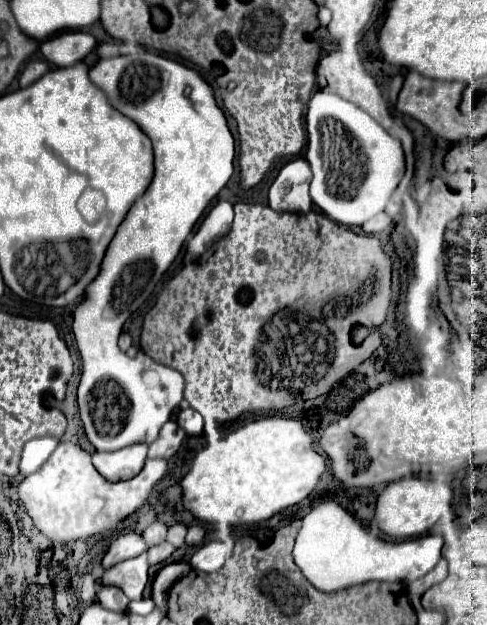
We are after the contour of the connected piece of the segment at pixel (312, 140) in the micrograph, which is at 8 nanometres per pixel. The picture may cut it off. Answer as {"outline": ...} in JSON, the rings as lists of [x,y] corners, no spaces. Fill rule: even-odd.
{"outline":[[[322,90],[314,92],[308,102],[306,132],[306,160],[314,172],[310,182],[312,202],[328,218],[344,226],[360,226],[368,216],[382,212],[390,198],[388,190],[394,192],[404,172],[404,152],[398,140],[356,104]]]}

